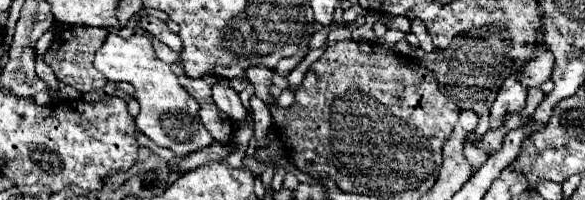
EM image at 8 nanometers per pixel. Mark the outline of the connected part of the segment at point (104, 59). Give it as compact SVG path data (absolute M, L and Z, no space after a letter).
M110 33L106 37L104 45L96 51L94 67L108 81L114 81L114 83L128 81L130 85L134 85L134 89L136 89L134 97L140 103L140 115L136 117L136 127L146 137L150 137L156 145L172 149L176 155L184 157L196 149L208 147L214 141L212 135L206 131L204 123L200 121L198 101L194 97L190 97L186 93L186 89L182 89L178 77L170 71L170 65L162 63L154 55L148 35L146 37L132 35L128 39L122 39L116 33Z

